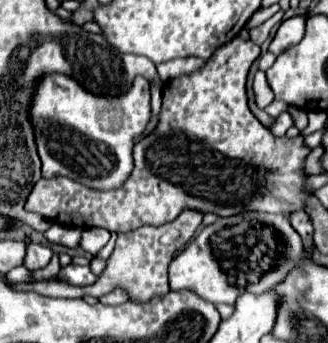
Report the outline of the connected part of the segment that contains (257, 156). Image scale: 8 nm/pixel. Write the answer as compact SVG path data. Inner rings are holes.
M233 38L213 52L203 68L191 72L189 76L177 76L163 86L163 104L159 112L157 128L133 146L133 172L125 184L117 190L91 190L71 178L41 178L27 202L25 210L35 212L49 222L63 224L69 228L105 228L109 232L129 232L141 224L165 224L175 220L185 208L199 212L213 212L217 216L233 216L245 210L285 214L303 210L307 194L303 192L305 176L301 164L309 154L303 138L275 138L269 128L265 128L247 106L247 72L261 50L255 42Z

